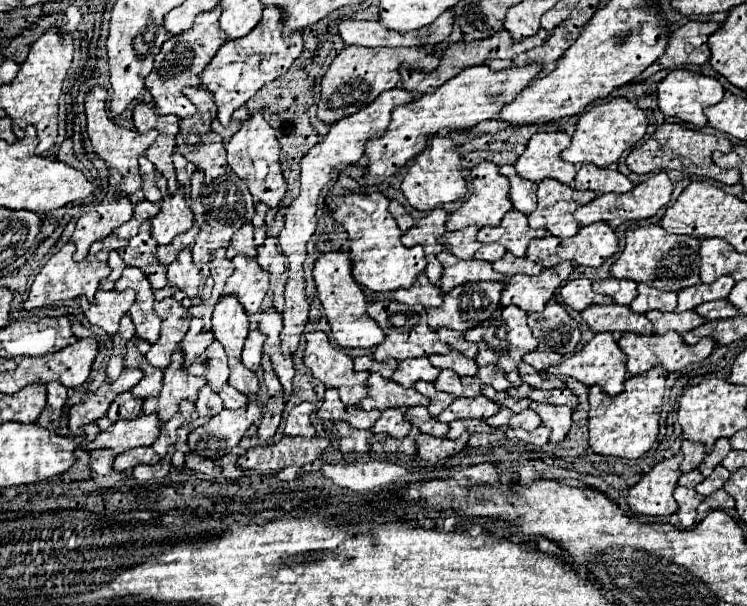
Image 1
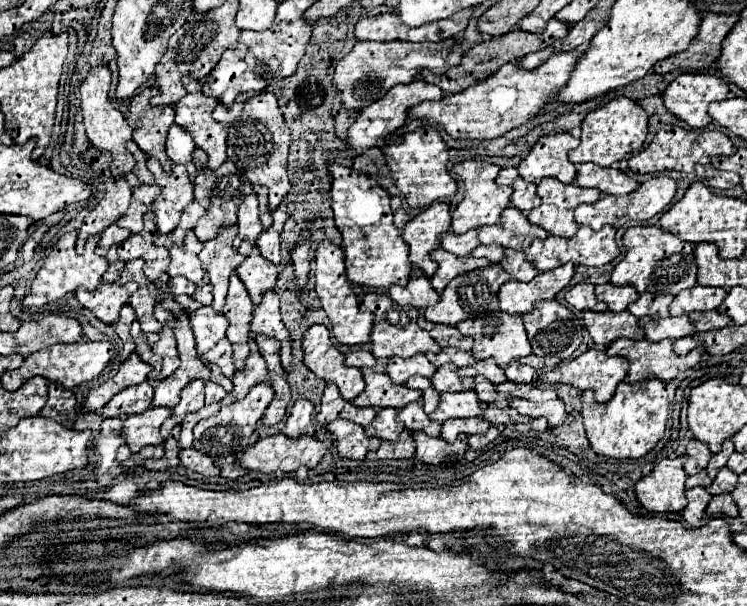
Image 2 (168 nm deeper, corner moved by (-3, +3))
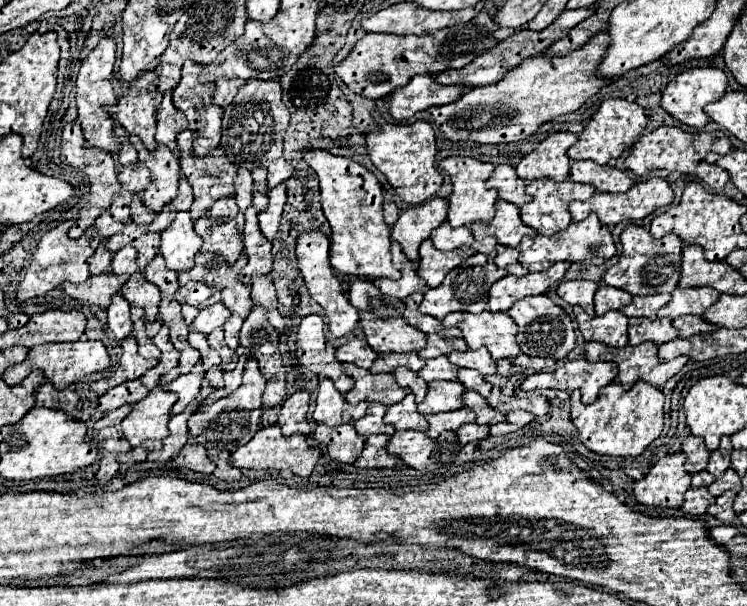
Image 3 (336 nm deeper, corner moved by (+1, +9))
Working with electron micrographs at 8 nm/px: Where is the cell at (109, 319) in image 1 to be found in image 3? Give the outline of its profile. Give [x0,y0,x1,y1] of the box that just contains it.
[61,273,129,309]

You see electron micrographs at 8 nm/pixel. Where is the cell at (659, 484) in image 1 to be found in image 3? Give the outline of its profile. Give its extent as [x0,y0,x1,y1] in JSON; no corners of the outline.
[633,453,691,509]

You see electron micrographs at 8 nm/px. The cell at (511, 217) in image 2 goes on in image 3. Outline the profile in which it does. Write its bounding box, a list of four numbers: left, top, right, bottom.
[469,201,537,247]

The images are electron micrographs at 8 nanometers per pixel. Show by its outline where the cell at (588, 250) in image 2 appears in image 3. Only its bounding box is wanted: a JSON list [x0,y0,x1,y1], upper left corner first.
[519,215,617,271]

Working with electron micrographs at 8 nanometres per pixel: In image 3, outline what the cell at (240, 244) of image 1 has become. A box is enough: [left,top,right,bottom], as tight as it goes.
[235,167,253,211]

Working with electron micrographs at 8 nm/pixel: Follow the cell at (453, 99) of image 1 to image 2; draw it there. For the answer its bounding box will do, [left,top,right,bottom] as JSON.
[409,51,579,139]

